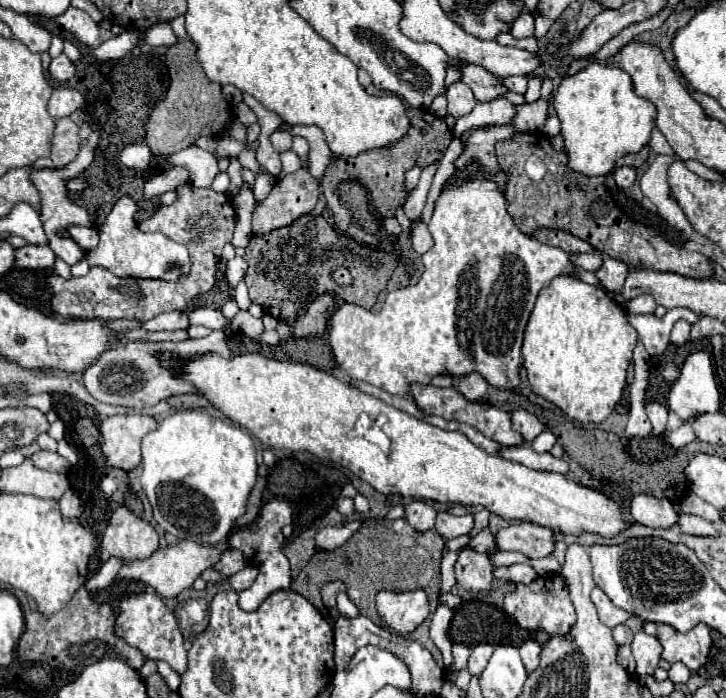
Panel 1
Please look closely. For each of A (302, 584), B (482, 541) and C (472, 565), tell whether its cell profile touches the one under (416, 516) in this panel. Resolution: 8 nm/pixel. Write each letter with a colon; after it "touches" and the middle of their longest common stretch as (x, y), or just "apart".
A: touches (415, 528)
B: apart
C: apart

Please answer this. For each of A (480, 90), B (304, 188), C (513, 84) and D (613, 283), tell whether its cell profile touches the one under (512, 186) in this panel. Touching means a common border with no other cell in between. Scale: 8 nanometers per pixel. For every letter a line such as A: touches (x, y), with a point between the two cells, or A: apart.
A: apart
B: apart
C: apart
D: touches (618, 260)

